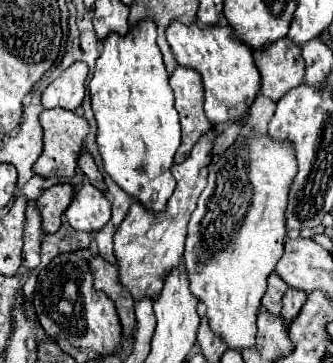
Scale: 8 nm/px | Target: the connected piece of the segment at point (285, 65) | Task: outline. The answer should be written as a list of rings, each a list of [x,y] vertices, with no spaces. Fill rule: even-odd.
[[[289,38],[269,44],[255,60],[255,66],[261,74],[261,94],[273,102],[283,98],[291,88],[297,88],[305,74],[301,50]]]

